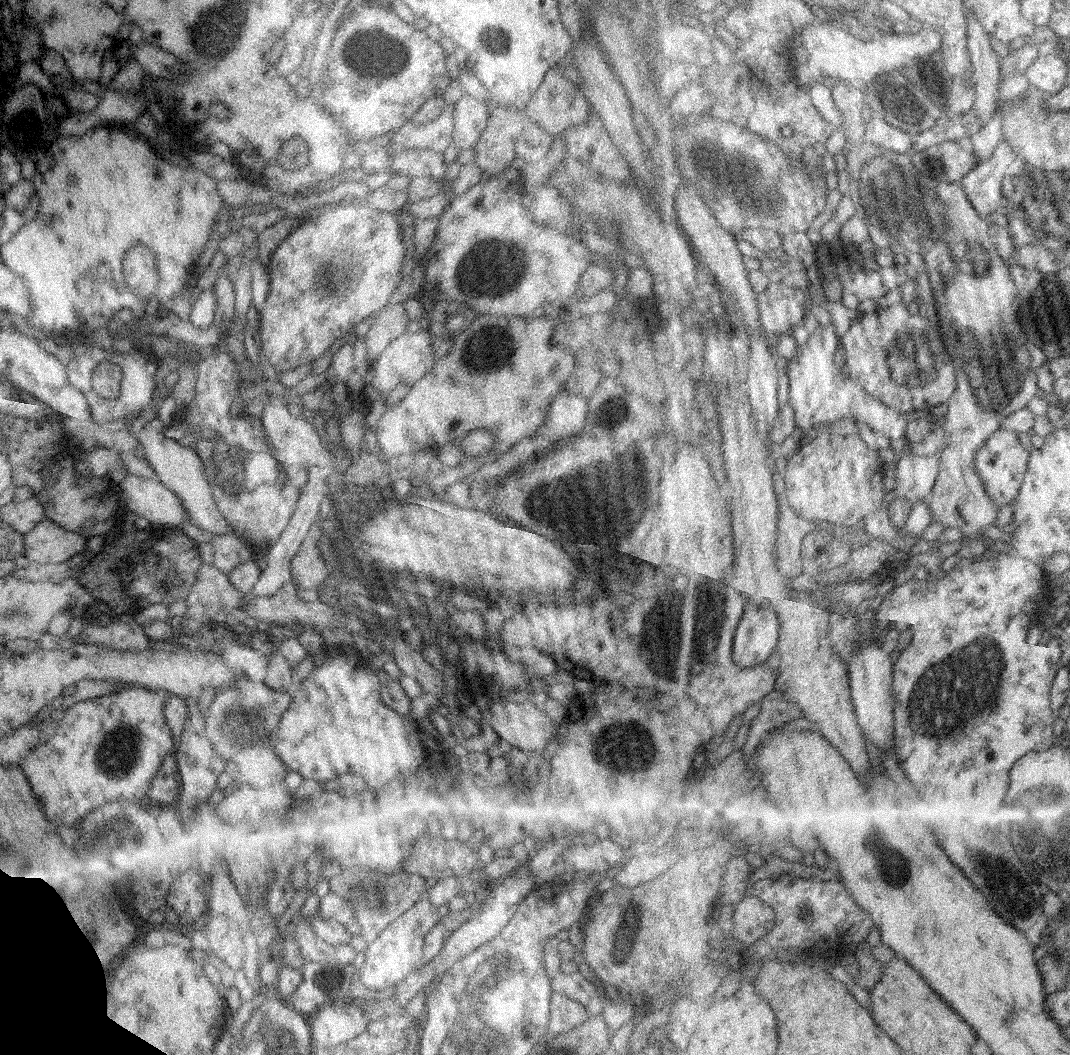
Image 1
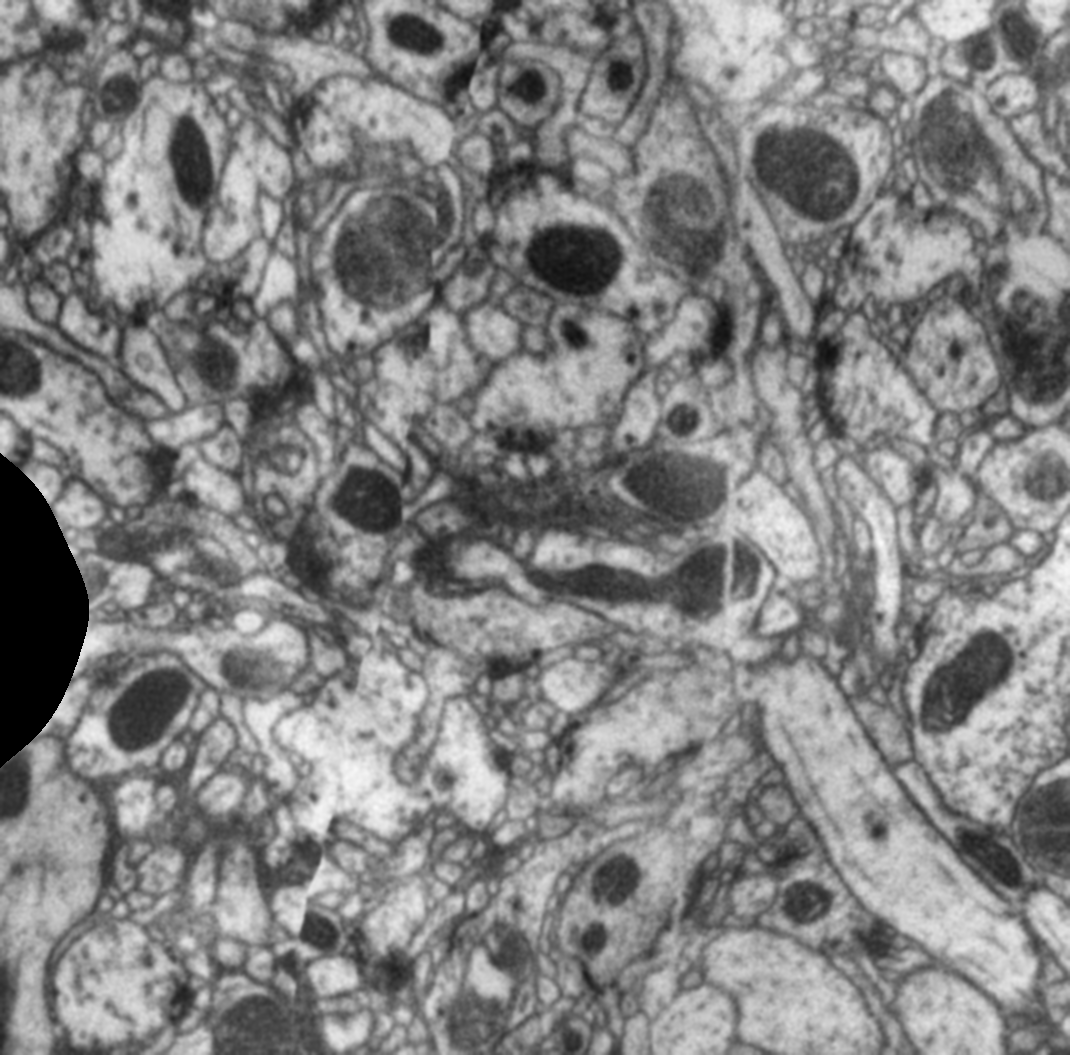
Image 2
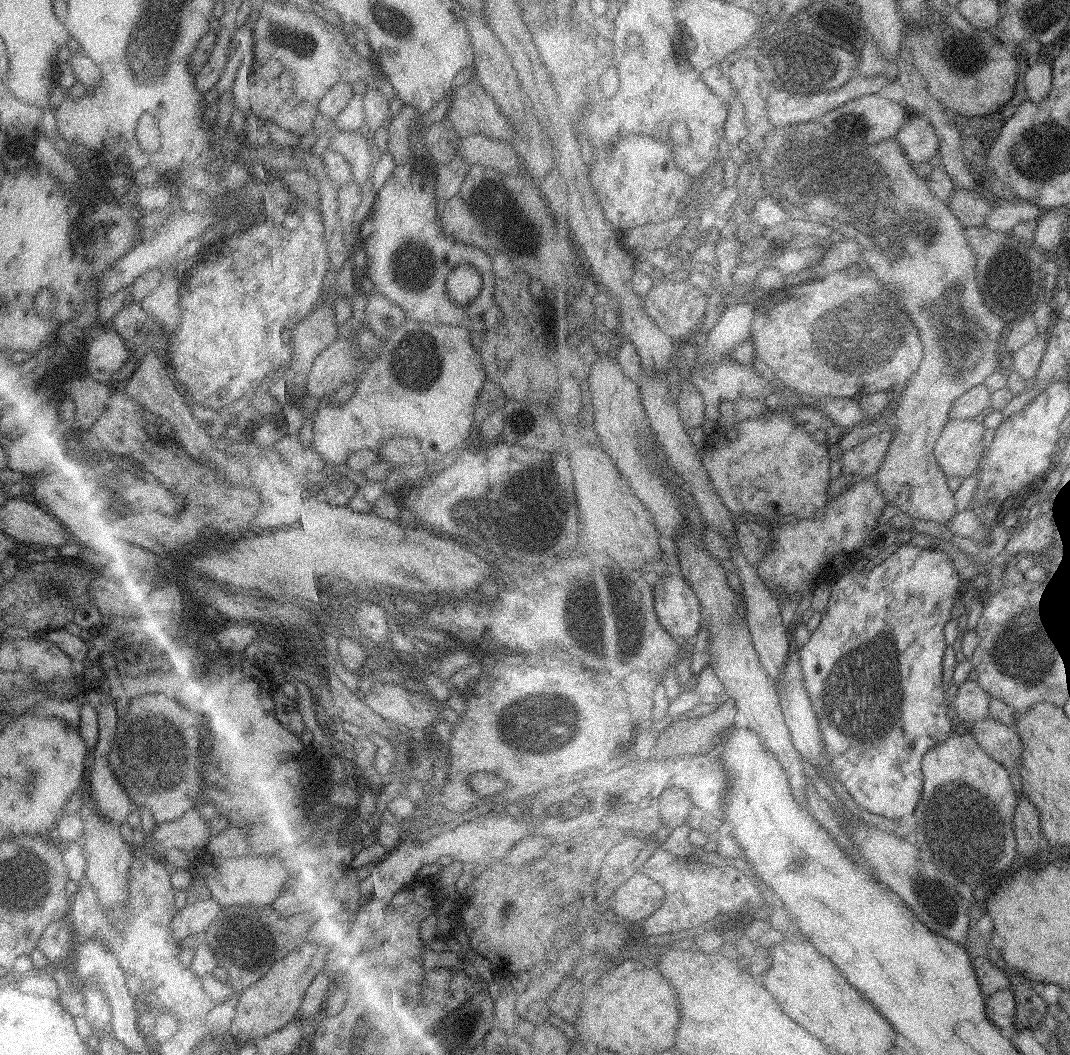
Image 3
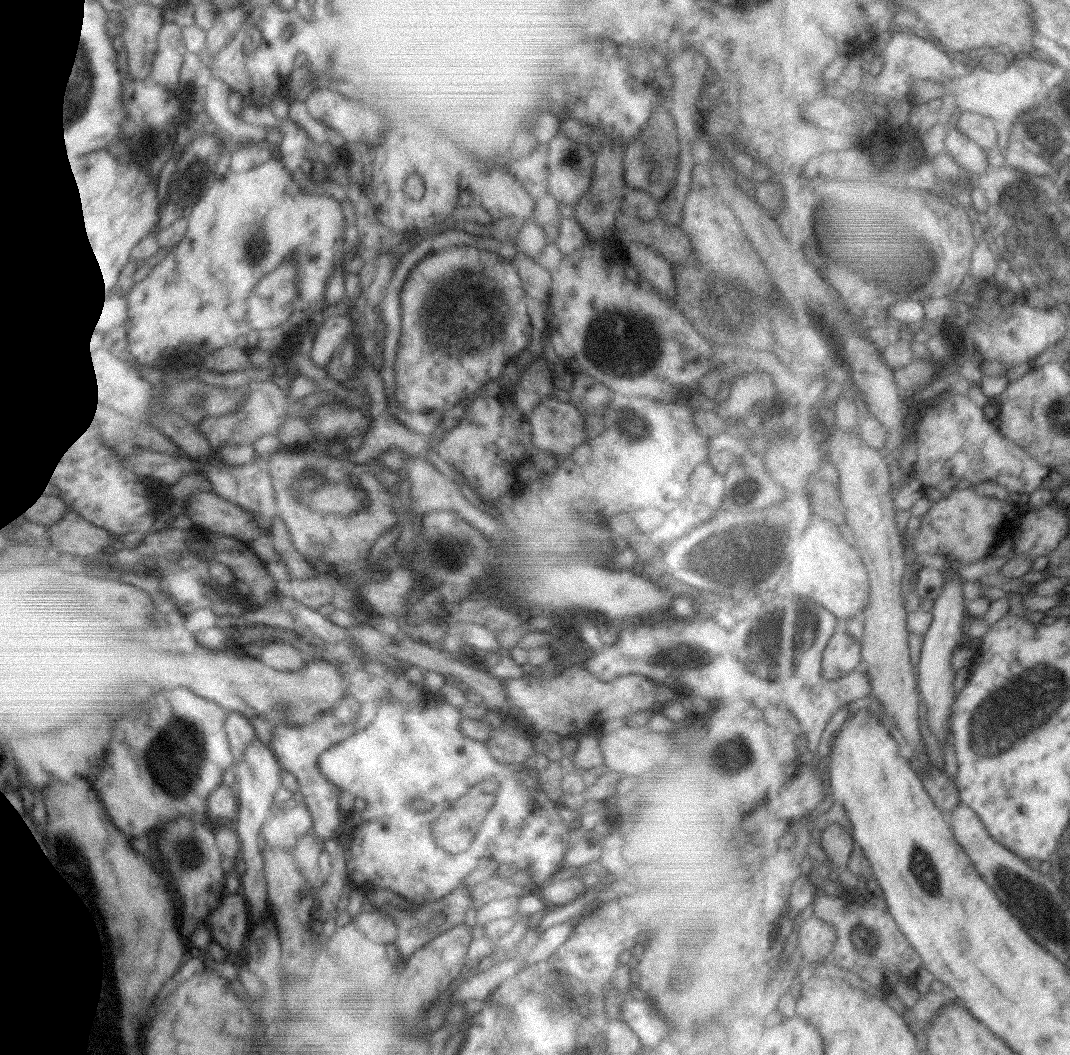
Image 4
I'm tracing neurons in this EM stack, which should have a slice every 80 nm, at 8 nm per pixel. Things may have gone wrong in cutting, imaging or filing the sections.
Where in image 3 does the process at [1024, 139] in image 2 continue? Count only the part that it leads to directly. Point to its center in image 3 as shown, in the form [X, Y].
[920, 139]

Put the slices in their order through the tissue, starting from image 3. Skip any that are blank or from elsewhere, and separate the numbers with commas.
3, 1, 4, 2

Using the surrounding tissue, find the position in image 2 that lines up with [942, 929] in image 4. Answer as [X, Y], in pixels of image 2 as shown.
[901, 886]

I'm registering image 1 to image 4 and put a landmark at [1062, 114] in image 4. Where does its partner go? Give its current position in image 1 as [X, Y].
[925, 92]

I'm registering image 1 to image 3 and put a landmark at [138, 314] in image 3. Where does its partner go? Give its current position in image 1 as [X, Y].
[225, 278]

